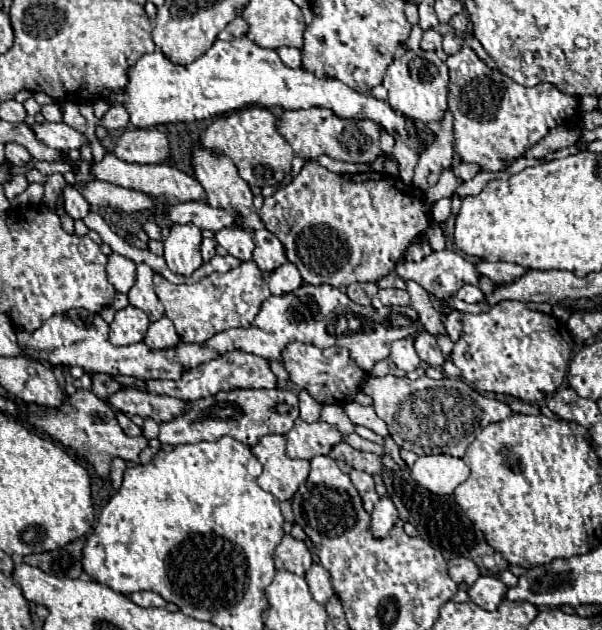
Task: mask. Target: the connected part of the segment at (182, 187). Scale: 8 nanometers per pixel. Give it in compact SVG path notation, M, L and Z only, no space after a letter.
M107 154L99 164L91 166L91 172L97 180L117 184L123 188L133 188L133 190L139 190L139 192L145 192L151 196L163 196L163 198L175 196L179 202L203 200L205 198L205 190L201 188L201 184L195 178L191 178L191 176L183 174L181 170L167 166L167 164L151 164L151 166L149 164L129 164L129 162L115 158L113 154Z

